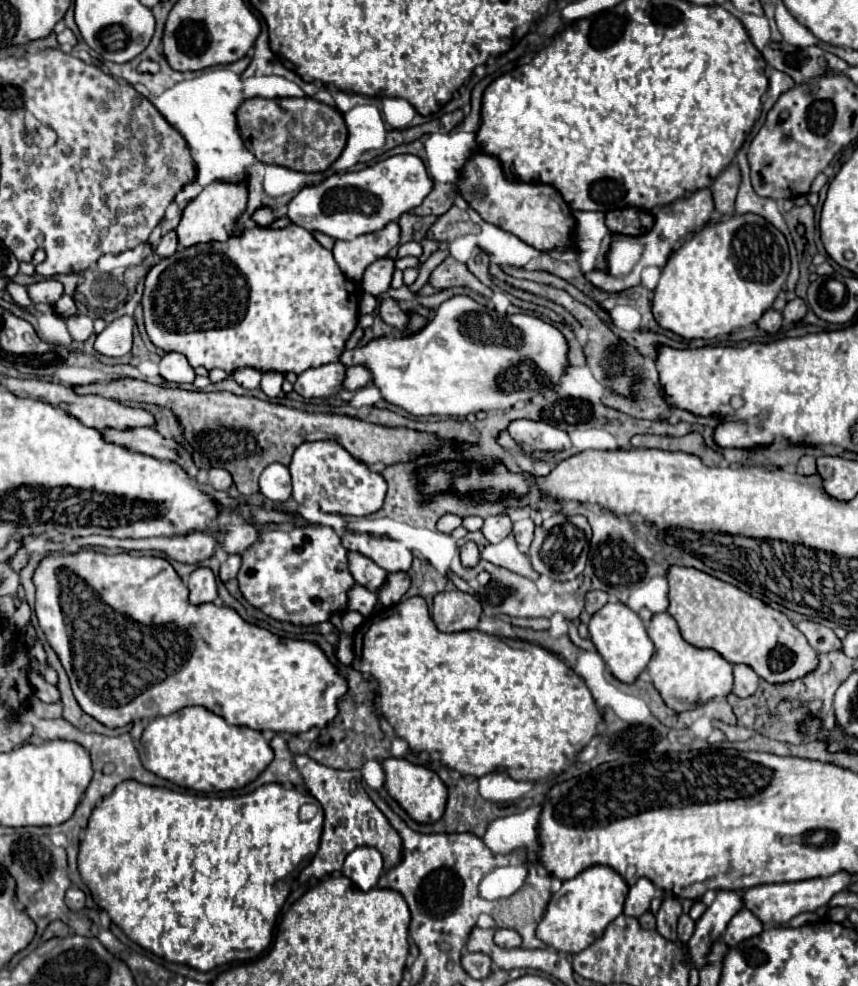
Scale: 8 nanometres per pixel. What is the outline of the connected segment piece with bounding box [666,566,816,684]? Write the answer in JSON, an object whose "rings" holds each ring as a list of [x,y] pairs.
{"rings":[[[670,566],[666,578],[670,582],[668,612],[678,622],[682,638],[690,644],[714,648],[732,664],[746,662],[760,678],[772,684],[790,682],[814,670],[816,650],[782,612],[696,568]]]}

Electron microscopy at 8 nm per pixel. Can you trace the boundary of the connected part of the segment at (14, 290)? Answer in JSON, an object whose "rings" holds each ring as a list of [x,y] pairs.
{"rings":[[[8,282],[6,284],[6,292],[12,296],[12,300],[16,302],[16,304],[20,304],[20,306],[30,306],[32,304],[32,300],[28,298],[28,294],[26,294],[26,288],[24,286],[20,286],[20,284],[16,284],[16,282]]]}

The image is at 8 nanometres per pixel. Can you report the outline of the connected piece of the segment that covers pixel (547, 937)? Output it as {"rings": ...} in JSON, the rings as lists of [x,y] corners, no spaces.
{"rings":[[[596,864],[582,870],[578,876],[564,880],[562,888],[556,894],[552,894],[544,910],[544,918],[536,928],[536,936],[554,950],[566,954],[578,954],[578,950],[584,950],[586,946],[590,946],[590,942],[596,942],[604,934],[606,926],[618,914],[622,914],[626,890],[628,884],[610,866]]]}

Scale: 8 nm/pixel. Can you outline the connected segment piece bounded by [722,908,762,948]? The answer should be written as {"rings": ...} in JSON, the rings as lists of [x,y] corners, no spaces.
{"rings":[[[742,908],[730,922],[728,922],[728,928],[724,930],[722,938],[726,942],[728,948],[734,948],[738,942],[746,940],[746,938],[752,938],[756,934],[762,932],[762,922],[746,908]]]}

